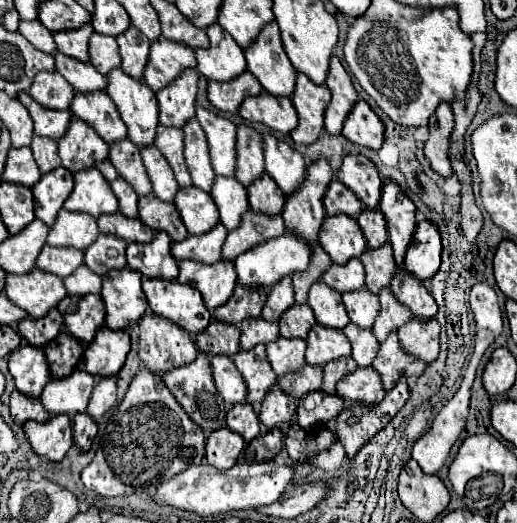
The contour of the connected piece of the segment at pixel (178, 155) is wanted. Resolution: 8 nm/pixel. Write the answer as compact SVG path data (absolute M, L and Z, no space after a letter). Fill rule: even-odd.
M158 127L156 147L166 157L166 161L170 163L170 167L174 169L178 185L180 187L190 187L192 179L190 179L190 171L188 171L186 159L184 159L184 137L182 137L182 129Z

